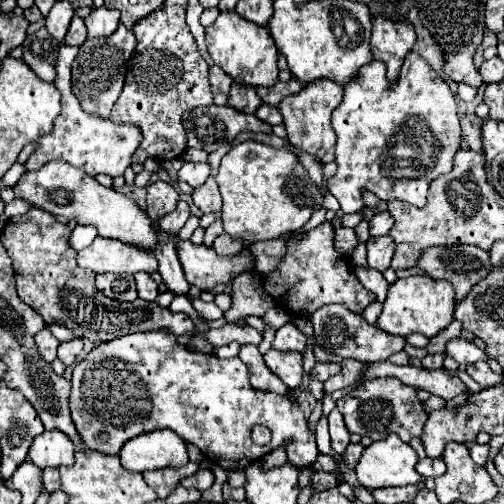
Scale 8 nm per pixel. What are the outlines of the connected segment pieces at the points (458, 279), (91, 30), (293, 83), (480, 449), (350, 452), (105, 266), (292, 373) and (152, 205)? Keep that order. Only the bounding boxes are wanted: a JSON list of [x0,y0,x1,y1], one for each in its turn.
[[418,246,492,300],[86,6,120,38],[256,80,302,106],[470,444,490,466],[344,444,364,468],[78,236,158,274],[264,348,302,390],[146,182,178,220]]

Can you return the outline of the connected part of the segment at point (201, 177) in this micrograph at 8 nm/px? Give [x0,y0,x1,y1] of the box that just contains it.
[178,162,210,188]

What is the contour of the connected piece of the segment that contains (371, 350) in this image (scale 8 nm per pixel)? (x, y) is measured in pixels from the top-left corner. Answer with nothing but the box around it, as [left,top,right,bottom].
[310,304,406,364]

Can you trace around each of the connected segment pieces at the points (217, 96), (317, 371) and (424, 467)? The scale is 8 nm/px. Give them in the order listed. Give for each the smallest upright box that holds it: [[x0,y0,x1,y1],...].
[[210,66,232,106],[310,362,340,382],[416,456,446,478]]

